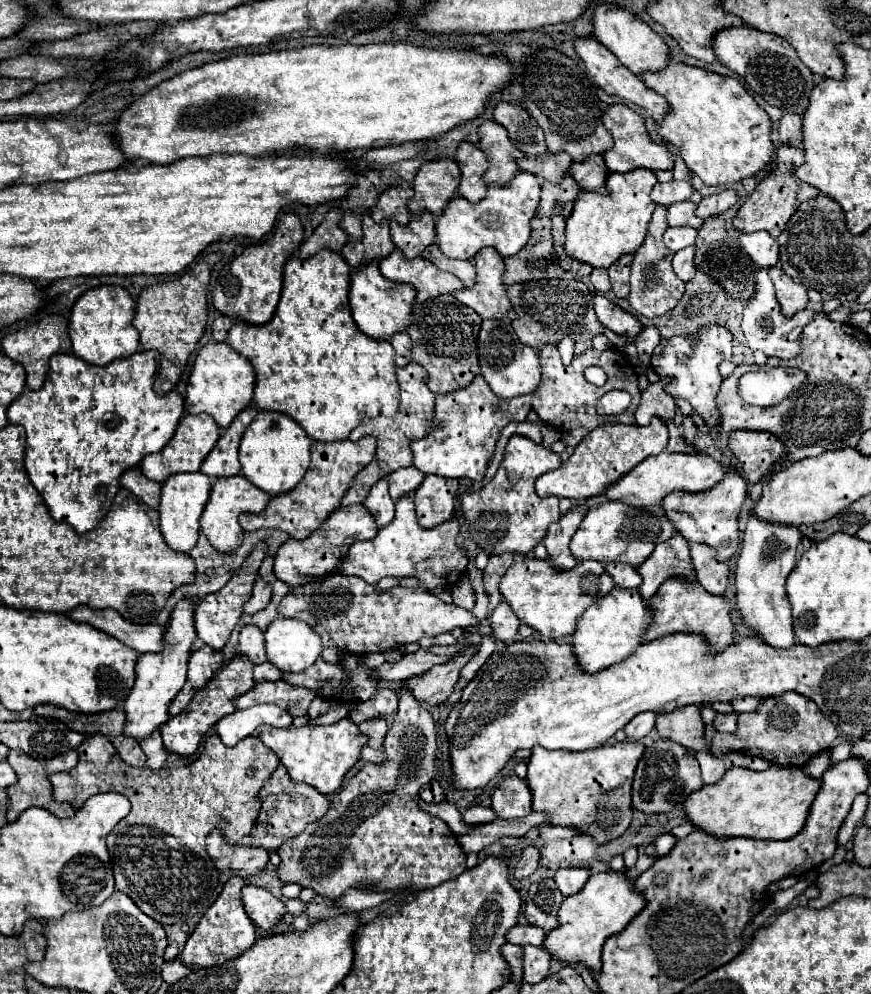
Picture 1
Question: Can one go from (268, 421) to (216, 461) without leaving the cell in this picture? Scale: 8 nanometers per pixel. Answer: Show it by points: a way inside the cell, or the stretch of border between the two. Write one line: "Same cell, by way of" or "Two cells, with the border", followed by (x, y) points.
Two cells, with the border (241, 474), (242, 468), (238, 459), (238, 449), (241, 438), (247, 426), (255, 419), (258, 409)

